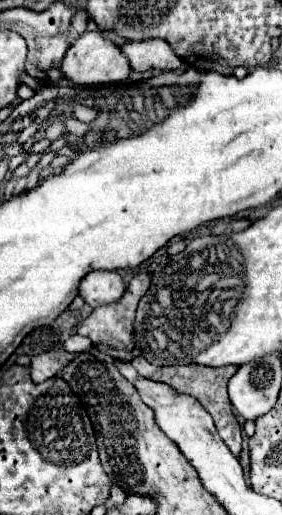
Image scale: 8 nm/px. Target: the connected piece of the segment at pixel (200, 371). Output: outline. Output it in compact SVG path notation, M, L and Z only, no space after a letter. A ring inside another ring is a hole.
M143 356L131 360L133 368L149 378L149 380L155 380L155 382L163 382L163 384L169 384L173 390L181 392L181 394L189 394L193 396L195 400L199 400L199 404L213 416L213 422L217 426L217 432L219 436L223 438L223 442L227 444L227 448L231 450L231 454L235 458L241 456L241 426L239 422L235 420L233 412L231 412L231 402L229 402L229 396L227 396L227 382L229 378L235 374L235 366L221 366L221 368L211 368L211 366L199 366L199 364L191 364L191 366L153 366L149 364Z

